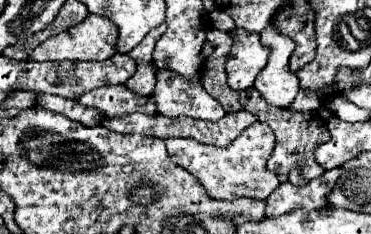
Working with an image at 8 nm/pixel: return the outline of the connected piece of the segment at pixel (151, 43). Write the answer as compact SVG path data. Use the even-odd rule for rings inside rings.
M165 24L153 28L153 30L143 38L143 42L137 44L137 46L129 52L129 56L131 56L137 64L149 64L149 62L153 62L151 54L153 54L153 48L155 48L155 40L157 40L163 32L165 32Z

